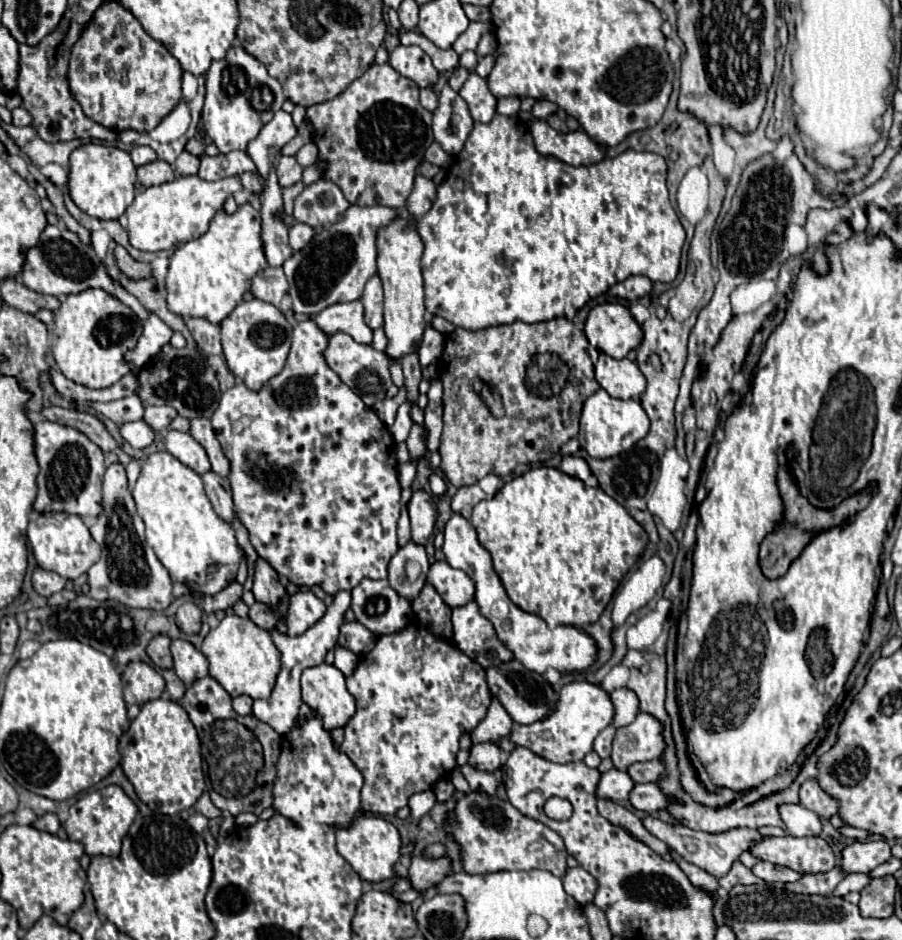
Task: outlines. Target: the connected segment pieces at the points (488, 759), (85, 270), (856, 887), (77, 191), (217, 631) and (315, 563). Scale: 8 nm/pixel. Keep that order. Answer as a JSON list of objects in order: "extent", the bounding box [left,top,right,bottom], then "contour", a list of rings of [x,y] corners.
[{"extent":[468,743,500,771],"contour":[[[480,743],[472,745],[468,763],[480,771],[494,771],[500,767],[500,749],[496,743]]]},{"extent":[20,225,114,295],"contour":[[[48,225],[36,247],[30,247],[26,251],[26,259],[20,273],[26,287],[30,287],[36,293],[42,295],[70,295],[80,293],[88,287],[100,287],[108,293],[114,291],[114,279],[110,277],[106,265],[96,257],[92,247],[82,245],[78,235],[68,231],[64,225]]]},{"extent":[834,875,870,897],"contour":[[[846,875],[842,883],[838,883],[838,887],[834,889],[834,895],[838,897],[844,897],[848,895],[850,891],[862,891],[862,887],[866,887],[866,883],[870,883],[870,877],[868,875]]]},{"extent":[70,143,136,219],"contour":[[[86,143],[70,155],[70,197],[88,215],[98,219],[118,219],[134,201],[136,165],[128,151],[118,147],[106,147],[100,143]]]},{"extent":[200,615,280,699],"contour":[[[226,615],[218,627],[210,629],[200,651],[210,663],[210,677],[214,677],[232,697],[246,693],[252,699],[266,699],[272,693],[280,671],[280,651],[274,647],[270,633],[256,627],[250,619]]]},{"extent":[210,321,402,595],"contour":[[[302,321],[294,327],[294,337],[292,337],[292,347],[288,361],[284,369],[272,377],[260,391],[248,389],[244,383],[236,383],[230,387],[222,399],[220,405],[216,407],[214,415],[210,417],[212,429],[216,433],[216,439],[222,445],[222,451],[226,459],[230,461],[230,473],[228,473],[228,483],[232,487],[232,497],[234,497],[234,511],[236,517],[242,521],[242,525],[250,533],[250,543],[254,545],[256,553],[266,559],[278,575],[288,577],[296,585],[320,585],[328,595],[336,595],[338,591],[350,591],[354,589],[364,577],[368,579],[386,579],[386,567],[398,551],[398,541],[396,541],[396,525],[400,517],[400,499],[402,499],[402,487],[398,483],[398,473],[396,473],[396,443],[392,441],[392,435],[384,429],[384,423],[378,419],[376,411],[364,405],[364,401],[346,385],[342,379],[328,367],[324,359],[324,349],[328,347],[328,335],[318,329],[314,321]]]}]

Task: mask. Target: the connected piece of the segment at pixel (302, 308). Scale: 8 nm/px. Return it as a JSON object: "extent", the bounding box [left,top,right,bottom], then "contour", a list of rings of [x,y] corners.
{"extent":[284,205,396,315],"contour":[[[352,205],[338,223],[322,227],[302,251],[296,251],[284,263],[294,311],[318,315],[334,303],[360,299],[366,281],[376,273],[376,229],[390,223],[394,217],[396,209],[390,207]]]}

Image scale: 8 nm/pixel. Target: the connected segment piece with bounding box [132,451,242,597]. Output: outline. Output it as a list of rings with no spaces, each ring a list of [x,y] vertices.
[[[168,451],[152,453],[142,467],[132,495],[138,515],[146,525],[146,543],[168,569],[172,581],[186,583],[190,591],[204,597],[220,593],[236,579],[242,553],[236,545],[234,529],[218,519],[204,493],[202,479],[190,467],[182,465]]]

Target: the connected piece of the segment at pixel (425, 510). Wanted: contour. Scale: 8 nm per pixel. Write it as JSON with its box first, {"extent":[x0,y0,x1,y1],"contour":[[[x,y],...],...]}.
{"extent":[408,489,438,545],"contour":[[[422,489],[416,491],[408,503],[408,511],[410,511],[410,527],[412,527],[410,541],[418,545],[426,545],[438,519],[432,495]]]}

